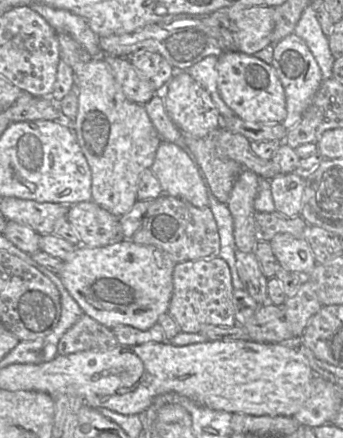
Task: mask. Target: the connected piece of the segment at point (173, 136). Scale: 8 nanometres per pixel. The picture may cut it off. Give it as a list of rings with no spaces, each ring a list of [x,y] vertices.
[[[164,84],[152,99],[143,105],[162,141],[172,142],[187,151],[186,135],[173,123],[165,109],[166,92]]]

